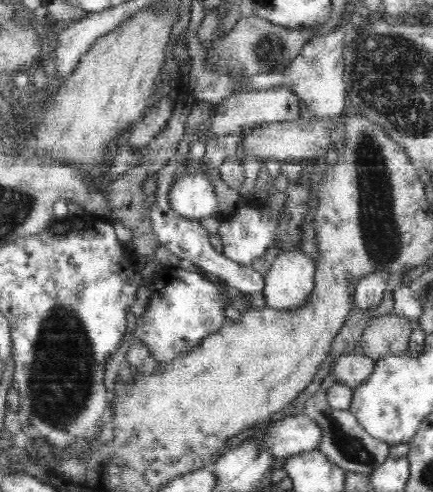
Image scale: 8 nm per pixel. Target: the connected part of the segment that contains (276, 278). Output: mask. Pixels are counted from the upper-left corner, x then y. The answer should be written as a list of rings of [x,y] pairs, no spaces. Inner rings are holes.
[[[286,250],[275,258],[264,275],[264,298],[274,310],[304,306],[314,288],[315,263],[304,251]]]

